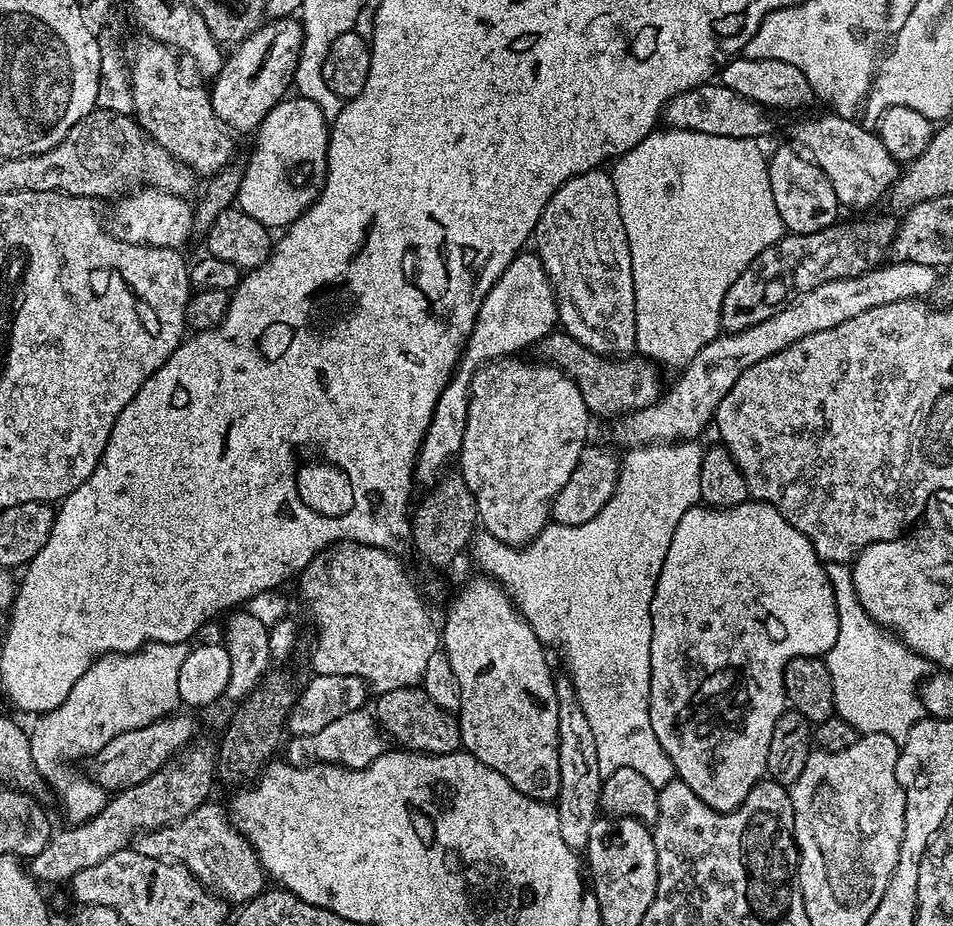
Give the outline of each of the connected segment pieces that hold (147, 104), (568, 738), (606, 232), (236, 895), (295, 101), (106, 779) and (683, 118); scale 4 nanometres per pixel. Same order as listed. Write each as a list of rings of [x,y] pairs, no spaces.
[[[144,38],[133,50],[132,60],[130,56],[130,79],[134,119],[150,139],[201,177],[211,177],[228,167],[233,159],[233,133],[218,118],[209,85],[189,56],[160,40]]]
[[[568,674],[557,675],[556,696],[560,700],[558,706],[558,734],[560,735],[560,793],[556,795],[555,805],[558,810],[558,830],[562,830],[562,838],[570,847],[584,850],[588,847],[590,826],[598,818],[600,808],[600,792],[602,793],[602,765],[598,762],[598,746],[594,742],[594,730],[590,730],[590,722],[586,722],[586,714],[582,714],[582,706],[576,700],[576,688],[572,677]]]
[[[597,170],[570,178],[570,182],[546,202],[546,210],[542,210],[542,218],[536,223],[534,251],[556,295],[559,327],[591,352],[613,358],[635,353],[632,259],[618,210],[618,194],[607,171]]]
[[[205,802],[178,822],[155,828],[152,832],[141,832],[131,841],[130,847],[138,854],[146,854],[146,858],[186,865],[208,889],[222,894],[233,905],[243,906],[265,891],[266,873],[258,854],[248,839],[236,829],[229,813],[212,803]]]
[[[292,94],[278,101],[254,133],[256,145],[243,165],[238,207],[270,230],[283,230],[295,222],[324,189],[329,131],[330,120],[310,98]]]
[[[173,714],[163,720],[156,720],[152,724],[142,726],[138,730],[130,730],[118,734],[102,750],[98,750],[87,761],[88,779],[103,788],[105,793],[115,794],[126,790],[130,786],[138,786],[138,782],[146,782],[150,774],[154,774],[166,761],[172,759],[177,752],[193,743],[196,724],[188,716]]]
[[[709,82],[686,90],[674,97],[669,104],[665,104],[662,120],[672,130],[686,130],[687,132],[759,141],[760,136],[771,134],[772,116],[773,113],[763,104],[728,89],[725,84]]]

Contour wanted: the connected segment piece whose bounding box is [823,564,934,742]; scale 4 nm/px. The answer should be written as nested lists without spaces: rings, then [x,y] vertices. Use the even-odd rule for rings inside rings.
[[[828,564],[827,570],[836,599],[838,638],[834,638],[834,646],[830,646],[823,662],[830,670],[830,682],[834,686],[835,715],[850,723],[860,734],[886,734],[897,742],[903,742],[908,731],[922,718],[918,685],[933,671],[934,665],[922,654],[910,650],[889,629],[880,627],[878,621],[866,614],[862,602],[858,602],[852,569],[848,564]]]

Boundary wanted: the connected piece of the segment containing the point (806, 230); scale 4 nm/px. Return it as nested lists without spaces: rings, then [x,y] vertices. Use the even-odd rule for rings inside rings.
[[[788,148],[778,149],[768,160],[770,190],[785,229],[792,234],[810,234],[837,223],[838,205],[830,178],[826,178],[824,171],[812,163],[807,155]]]

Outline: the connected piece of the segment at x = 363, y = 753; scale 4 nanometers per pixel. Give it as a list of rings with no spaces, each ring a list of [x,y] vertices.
[[[359,708],[354,714],[345,714],[330,722],[330,726],[322,726],[318,734],[309,736],[292,736],[289,739],[287,763],[297,766],[305,762],[322,764],[339,764],[341,768],[368,768],[383,752],[389,751],[390,744],[381,724],[371,711]]]

